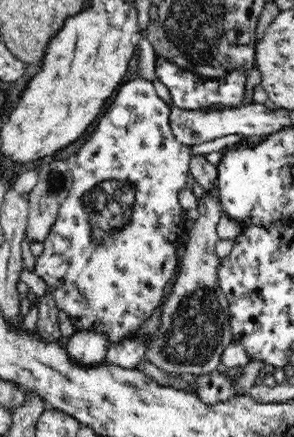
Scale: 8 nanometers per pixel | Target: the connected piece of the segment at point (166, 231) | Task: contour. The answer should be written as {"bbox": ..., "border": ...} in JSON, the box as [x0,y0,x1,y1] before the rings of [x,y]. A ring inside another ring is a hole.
{"bbox":[34,76,192,344],"border":[[[141,76],[120,85],[117,88],[116,96],[110,104],[110,108],[98,118],[98,124],[92,132],[90,138],[77,151],[76,164],[71,170],[73,183],[68,191],[67,197],[60,205],[58,216],[48,231],[48,236],[43,240],[44,252],[36,259],[34,264],[34,274],[44,279],[47,288],[52,291],[58,308],[64,310],[73,324],[74,332],[78,329],[94,329],[102,331],[108,337],[108,344],[120,342],[123,338],[137,336],[138,329],[145,320],[152,316],[152,312],[160,306],[160,299],[164,294],[164,286],[170,282],[170,278],[176,274],[178,264],[177,248],[185,246],[183,244],[184,231],[186,228],[186,218],[182,216],[184,210],[178,203],[178,192],[185,188],[188,180],[189,162],[192,158],[190,146],[186,146],[175,139],[170,126],[170,108],[168,104],[156,93],[152,82],[144,80]]]}

